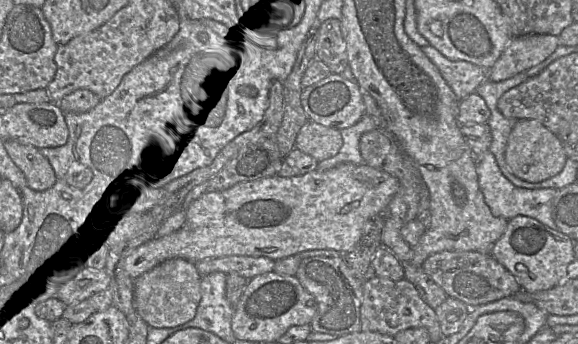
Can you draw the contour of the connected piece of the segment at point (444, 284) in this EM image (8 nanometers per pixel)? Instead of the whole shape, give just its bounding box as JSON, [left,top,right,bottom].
[422,251,521,306]

